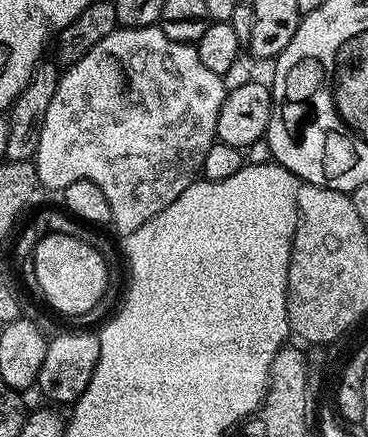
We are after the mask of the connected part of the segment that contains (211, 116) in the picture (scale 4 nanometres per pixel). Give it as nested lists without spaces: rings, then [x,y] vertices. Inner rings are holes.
[[[158,25],[115,29],[108,37],[100,40],[83,59],[69,64],[61,72],[58,88],[52,97],[52,105],[48,105],[48,113],[38,129],[40,133],[36,156],[38,182],[43,188],[51,187],[54,193],[61,192],[62,188],[76,181],[92,181],[100,185],[100,189],[104,189],[104,197],[108,197],[108,205],[112,205],[110,218],[112,227],[115,227],[122,237],[136,233],[140,225],[152,221],[156,213],[168,209],[168,205],[172,205],[172,201],[176,201],[176,197],[180,197],[180,193],[184,193],[184,189],[188,189],[188,185],[195,183],[202,175],[204,156],[208,153],[208,149],[212,149],[218,137],[216,121],[220,117],[220,105],[226,100],[226,92],[223,76],[212,73],[212,69],[208,69],[204,61],[200,61],[197,46],[172,41]]]

